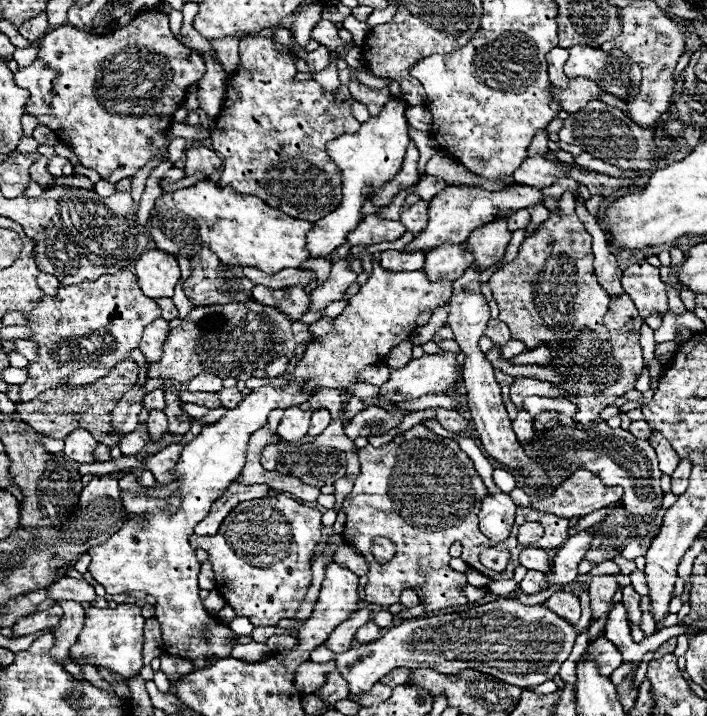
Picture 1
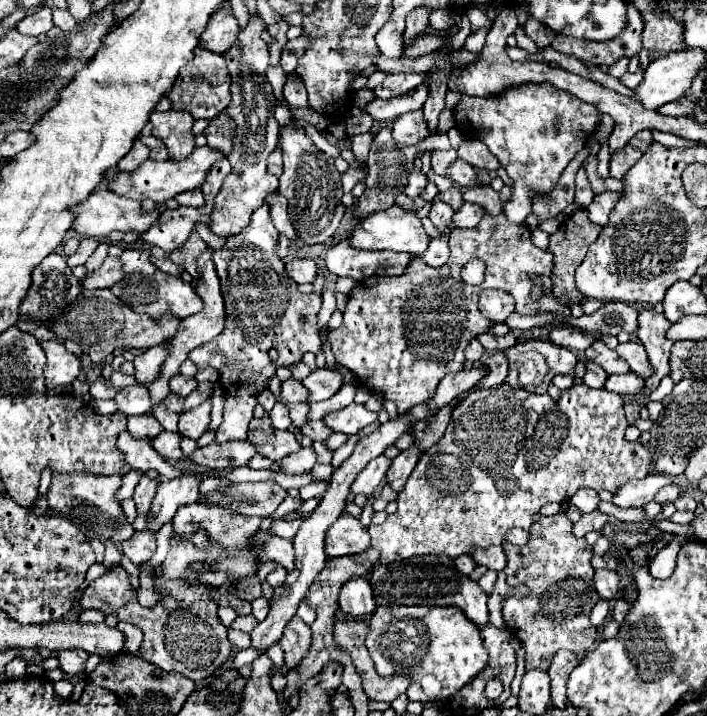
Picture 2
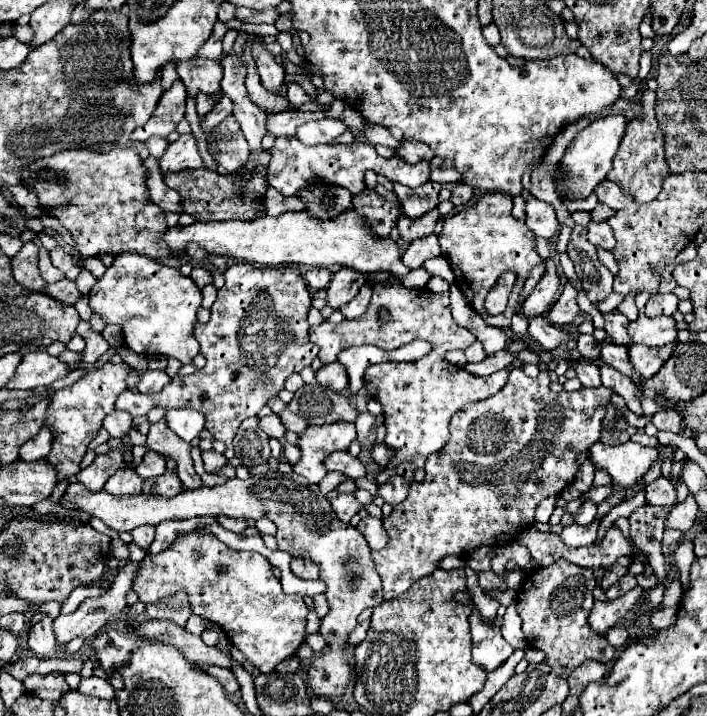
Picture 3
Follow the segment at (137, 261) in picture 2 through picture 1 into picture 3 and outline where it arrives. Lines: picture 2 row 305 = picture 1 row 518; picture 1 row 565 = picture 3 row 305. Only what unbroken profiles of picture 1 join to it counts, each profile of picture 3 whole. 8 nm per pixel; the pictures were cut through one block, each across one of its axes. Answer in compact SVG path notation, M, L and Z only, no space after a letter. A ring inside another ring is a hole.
M126 252L114 258L106 274L92 286L88 298L94 314L106 324L118 324L122 328L124 344L136 354L162 354L190 364L200 350L192 326L202 304L202 292L190 278L178 274L178 268L164 266L136 252Z

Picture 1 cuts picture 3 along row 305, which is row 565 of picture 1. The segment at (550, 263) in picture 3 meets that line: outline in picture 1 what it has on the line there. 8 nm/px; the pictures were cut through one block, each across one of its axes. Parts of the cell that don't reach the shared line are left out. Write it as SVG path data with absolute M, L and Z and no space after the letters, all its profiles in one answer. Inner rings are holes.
M526 548L520 554L520 564L526 566L528 570L538 570L538 572L548 574L548 570L550 570L548 550L544 550L544 548Z

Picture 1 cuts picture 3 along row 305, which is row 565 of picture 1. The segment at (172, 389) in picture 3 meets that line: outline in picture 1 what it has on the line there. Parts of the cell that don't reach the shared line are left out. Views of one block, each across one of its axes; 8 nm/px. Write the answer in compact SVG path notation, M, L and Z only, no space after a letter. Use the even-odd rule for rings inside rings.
M266 496L238 504L222 522L216 536L190 536L194 550L202 548L210 554L216 574L216 588L238 616L248 616L254 626L276 626L282 618L294 618L312 582L312 556L322 540L320 510L294 502L288 496Z

